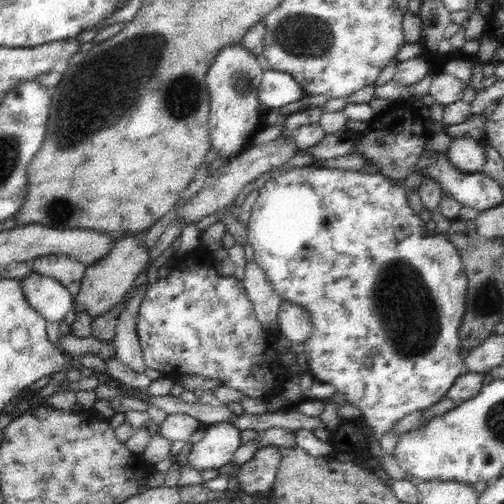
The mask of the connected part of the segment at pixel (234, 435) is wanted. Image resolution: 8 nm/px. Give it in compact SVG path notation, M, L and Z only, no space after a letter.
M228 422L207 425L204 436L194 445L187 462L196 470L224 468L232 460L232 455L243 445L241 431Z

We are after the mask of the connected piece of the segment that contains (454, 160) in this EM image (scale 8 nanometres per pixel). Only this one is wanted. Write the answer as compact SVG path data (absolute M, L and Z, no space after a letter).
M472 137L452 139L446 155L448 155L450 163L463 173L482 173L485 156L484 146Z

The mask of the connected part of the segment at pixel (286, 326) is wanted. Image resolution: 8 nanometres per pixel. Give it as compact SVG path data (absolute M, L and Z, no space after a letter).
M283 300L278 312L280 336L292 343L306 343L313 330L311 316L299 305Z

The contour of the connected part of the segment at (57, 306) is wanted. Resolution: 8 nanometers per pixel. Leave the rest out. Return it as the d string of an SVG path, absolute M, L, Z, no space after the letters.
M32 273L22 281L22 290L31 308L50 323L64 320L75 304L72 294L51 276Z

